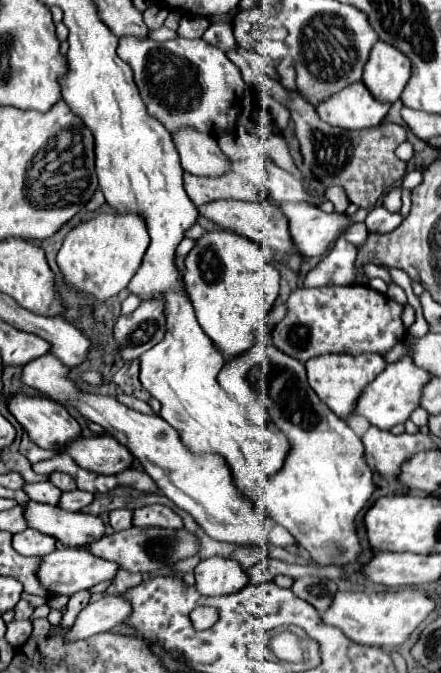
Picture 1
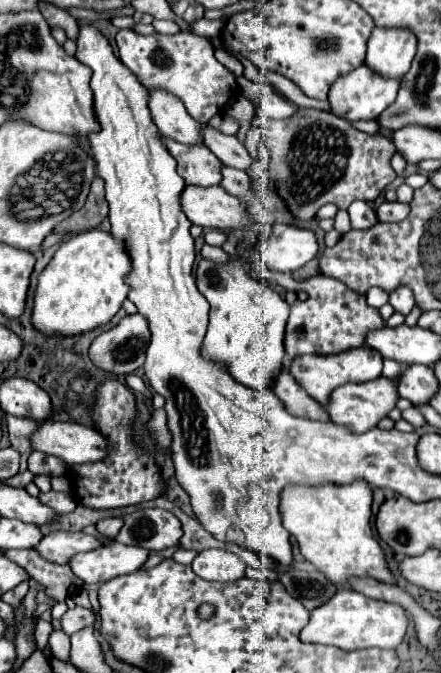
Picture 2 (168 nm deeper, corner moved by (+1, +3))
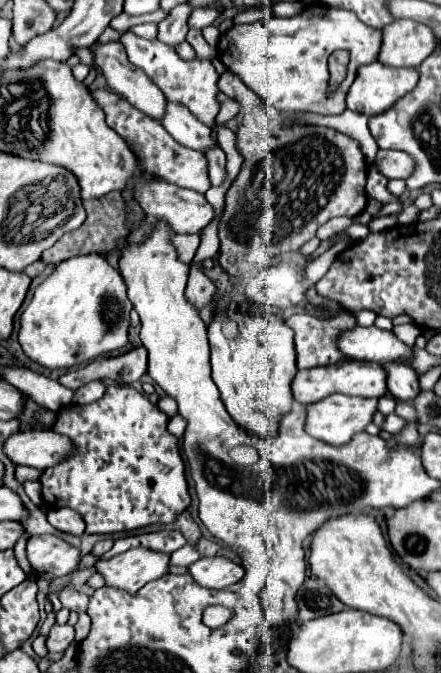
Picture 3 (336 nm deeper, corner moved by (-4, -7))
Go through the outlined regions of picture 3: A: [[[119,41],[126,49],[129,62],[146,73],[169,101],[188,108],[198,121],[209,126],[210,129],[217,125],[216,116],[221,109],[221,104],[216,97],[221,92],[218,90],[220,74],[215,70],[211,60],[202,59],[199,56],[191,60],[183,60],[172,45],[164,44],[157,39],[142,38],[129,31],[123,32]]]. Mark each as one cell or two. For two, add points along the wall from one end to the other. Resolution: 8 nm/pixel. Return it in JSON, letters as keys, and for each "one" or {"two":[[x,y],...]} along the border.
{"A":"one"}

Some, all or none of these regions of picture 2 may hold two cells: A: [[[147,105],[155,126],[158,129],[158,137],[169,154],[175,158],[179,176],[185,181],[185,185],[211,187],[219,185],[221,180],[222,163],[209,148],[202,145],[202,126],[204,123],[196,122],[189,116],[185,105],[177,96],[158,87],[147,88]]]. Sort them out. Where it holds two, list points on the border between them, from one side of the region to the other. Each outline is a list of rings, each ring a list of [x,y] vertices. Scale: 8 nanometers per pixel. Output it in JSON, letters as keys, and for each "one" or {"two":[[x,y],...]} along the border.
{"A":{"two":[[159,134],[171,137],[185,144],[201,145]]}}

